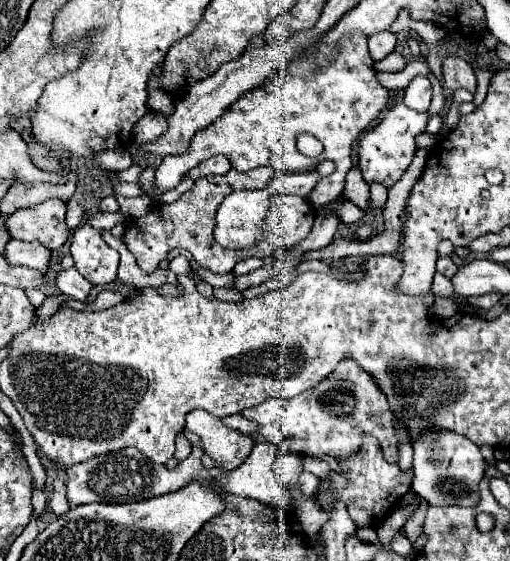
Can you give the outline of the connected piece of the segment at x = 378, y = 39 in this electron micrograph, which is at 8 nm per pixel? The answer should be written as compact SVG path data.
M385 30L385 32L377 32L373 36L369 36L369 54L373 60L383 60L389 52L393 52L397 44L397 38L393 32Z

